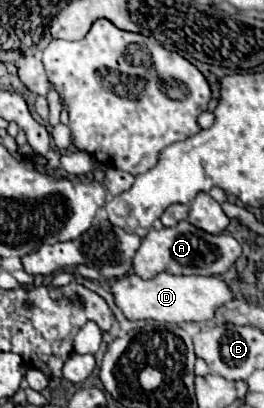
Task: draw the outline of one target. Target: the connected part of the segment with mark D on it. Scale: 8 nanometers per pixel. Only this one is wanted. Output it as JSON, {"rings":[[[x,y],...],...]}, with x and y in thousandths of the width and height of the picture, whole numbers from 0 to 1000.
{"rings":[[[477,672],[439,681],[417,701],[439,750],[470,765],[485,784],[598,784],[598,789],[705,789],[705,784],[795,784],[811,760],[879,730],[856,691],[811,676],[652,676],[598,672],[568,686],[538,686],[515,672]]]}

